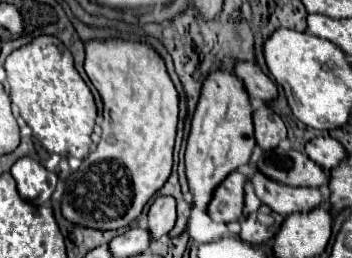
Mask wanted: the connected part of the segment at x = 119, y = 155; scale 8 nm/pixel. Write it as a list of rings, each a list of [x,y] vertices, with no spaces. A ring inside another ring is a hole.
[[[91,41],[85,45],[85,71],[103,99],[101,141],[81,163],[79,171],[65,181],[65,195],[61,199],[63,217],[81,227],[117,231],[135,221],[147,201],[165,185],[173,167],[173,145],[177,133],[177,89],[167,75],[163,59],[147,45],[133,41]]]

